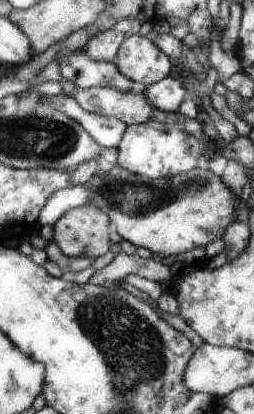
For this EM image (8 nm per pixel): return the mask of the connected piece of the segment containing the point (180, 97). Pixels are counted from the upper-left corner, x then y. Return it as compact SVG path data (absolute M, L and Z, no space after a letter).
M165 76L157 83L147 86L143 93L161 111L177 112L179 105L188 97L188 90L181 80Z

